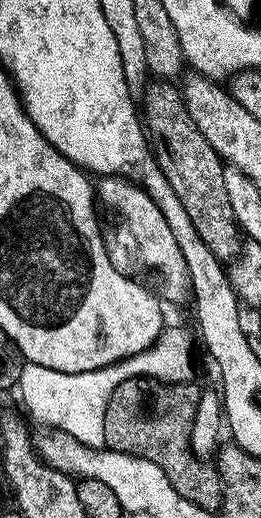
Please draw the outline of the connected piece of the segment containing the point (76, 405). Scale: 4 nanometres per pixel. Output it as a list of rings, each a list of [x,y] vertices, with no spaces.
[[[166,326],[150,348],[100,370],[61,372],[39,364],[27,363],[20,374],[17,391],[22,392],[22,400],[26,403],[27,410],[40,423],[47,424],[47,429],[66,432],[76,438],[76,442],[89,448],[100,448],[106,442],[104,410],[108,406],[108,398],[112,398],[112,390],[116,390],[120,382],[128,382],[128,378],[141,376],[161,380],[167,386],[187,383],[191,379],[189,334]]]

